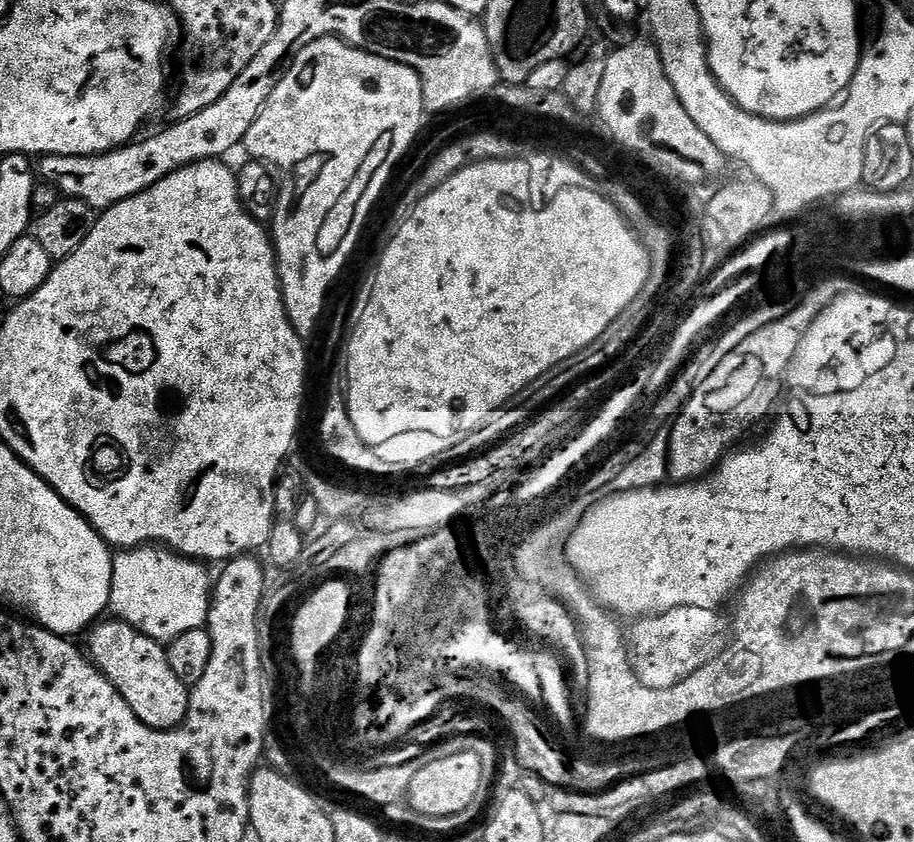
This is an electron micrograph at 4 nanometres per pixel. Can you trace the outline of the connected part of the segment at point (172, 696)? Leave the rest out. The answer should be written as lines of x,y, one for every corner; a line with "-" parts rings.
115,618
97,623
88,638
86,652
92,663
119,690
130,710
134,710
143,724
163,730
184,723
190,688
170,670
168,654
161,641
152,640

